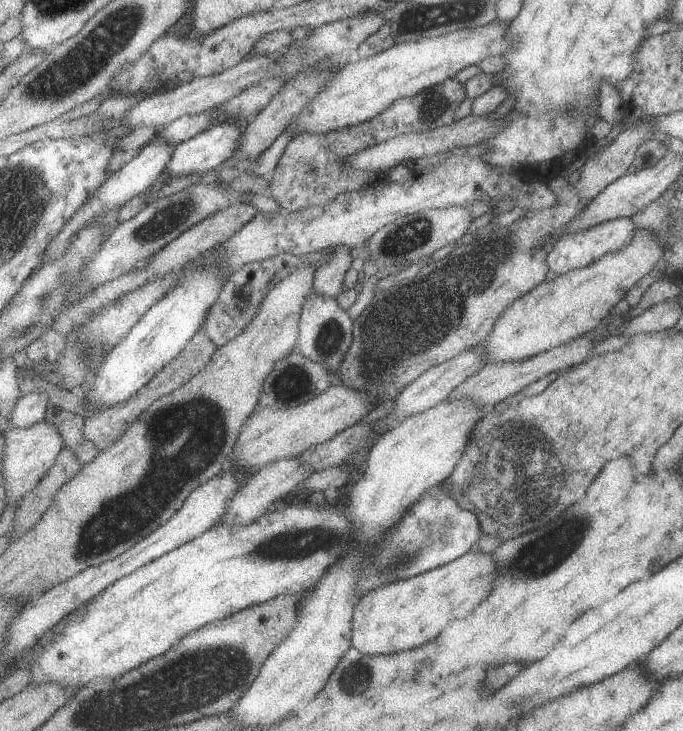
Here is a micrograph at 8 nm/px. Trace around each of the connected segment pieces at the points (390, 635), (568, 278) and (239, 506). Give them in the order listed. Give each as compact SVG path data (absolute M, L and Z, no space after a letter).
M471 550L461 558L409 578L367 592L358 602L354 614L352 644L363 654L395 654L419 648L435 640L449 622L469 616L493 590L497 560L493 553Z
M635 227L633 239L622 250L601 256L589 267L577 268L556 279L542 282L533 291L517 299L515 304L511 304L497 320L491 336L483 341L487 363L527 360L581 335L587 335L662 258L663 240L657 238L651 230Z
M303 454L300 456L293 456L293 458L283 458L283 460L277 460L277 462L271 462L269 466L263 466L261 470L255 476L251 477L251 480L237 492L237 496L233 498L233 502L229 502L227 506L227 512L225 512L225 524L229 526L249 526L253 524L270 511L269 506L280 502L282 499L290 498L297 488L309 480L311 476L315 474L315 470L307 464L303 464Z

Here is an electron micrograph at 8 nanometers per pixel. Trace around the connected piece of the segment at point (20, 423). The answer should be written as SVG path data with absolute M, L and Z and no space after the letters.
M37 392L22 395L10 416L13 428L29 428L29 426L35 426L37 422L45 420L49 404L48 394L46 393Z

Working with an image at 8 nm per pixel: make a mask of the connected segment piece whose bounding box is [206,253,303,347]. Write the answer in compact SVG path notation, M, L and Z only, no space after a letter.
M281 253L264 261L244 264L243 268L232 274L229 282L223 286L219 302L211 309L209 318L207 318L207 334L211 342L222 347L235 340L237 336L241 336L245 328L259 316L270 292L283 280L287 280L302 265L302 262L303 259L294 254Z

